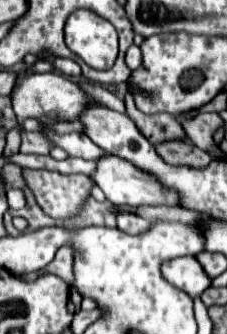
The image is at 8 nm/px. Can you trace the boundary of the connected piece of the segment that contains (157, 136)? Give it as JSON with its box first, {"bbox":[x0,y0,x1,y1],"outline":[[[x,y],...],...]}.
{"bbox":[125,93,185,145],"outline":[[[127,93],[125,97],[125,105],[127,105],[127,115],[133,119],[133,123],[141,129],[141,133],[145,133],[145,137],[151,141],[151,145],[159,145],[163,141],[173,141],[173,139],[183,139],[185,129],[181,127],[181,123],[167,113],[159,113],[159,115],[145,115],[135,107],[135,101],[131,97],[131,93]]]}

